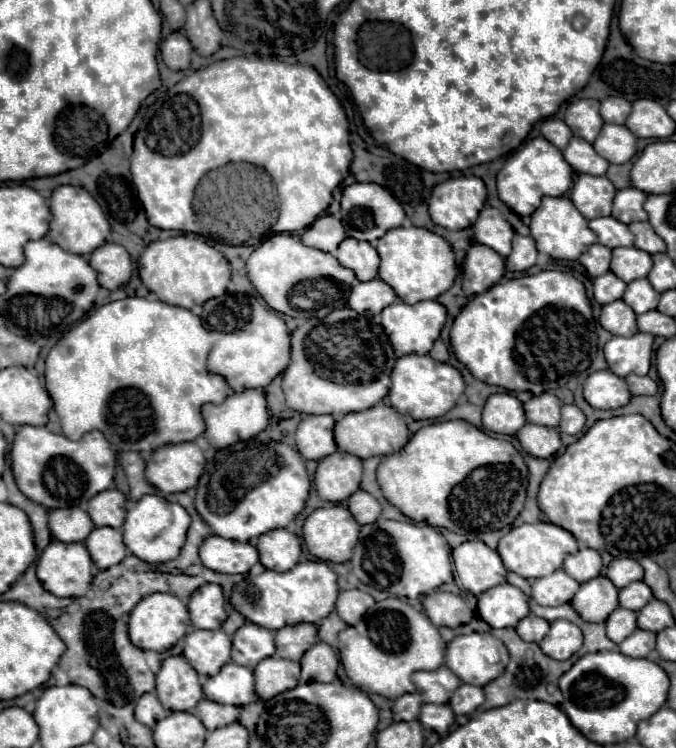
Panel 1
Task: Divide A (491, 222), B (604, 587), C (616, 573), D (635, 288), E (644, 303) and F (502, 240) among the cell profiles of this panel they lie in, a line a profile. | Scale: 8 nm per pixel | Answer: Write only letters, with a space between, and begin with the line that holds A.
A F
B
C
D E

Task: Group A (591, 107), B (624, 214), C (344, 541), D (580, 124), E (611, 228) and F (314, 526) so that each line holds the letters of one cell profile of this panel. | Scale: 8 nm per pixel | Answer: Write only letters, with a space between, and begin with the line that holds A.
A D
B
C F
E

